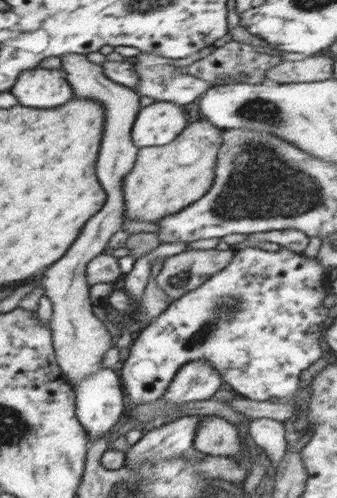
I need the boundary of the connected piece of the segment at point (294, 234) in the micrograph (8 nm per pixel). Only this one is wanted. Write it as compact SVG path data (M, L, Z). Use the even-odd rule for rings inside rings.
M296 229L272 230L267 233L250 233L245 241L235 244L235 250L255 247L258 242L274 242L284 249L302 253L308 247L309 237Z

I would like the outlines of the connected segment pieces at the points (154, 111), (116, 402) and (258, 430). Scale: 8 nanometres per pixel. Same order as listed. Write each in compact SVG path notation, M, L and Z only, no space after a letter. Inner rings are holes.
M154 101L139 110L134 121L131 140L140 149L164 146L175 140L188 126L182 106Z
M103 369L101 372L78 382L71 382L70 380L67 382L70 384L70 388L74 390L76 414L80 424L86 429L89 440L94 440L97 436L107 434L109 430L112 430L112 426L118 422L118 418L122 416L127 405L117 369Z
M257 418L249 424L255 446L265 450L272 466L277 466L287 452L286 429L283 422L273 418Z

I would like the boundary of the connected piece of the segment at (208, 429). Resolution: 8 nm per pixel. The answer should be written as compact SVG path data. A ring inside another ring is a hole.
M216 415L201 418L193 446L201 453L212 456L236 456L244 451L236 425Z

